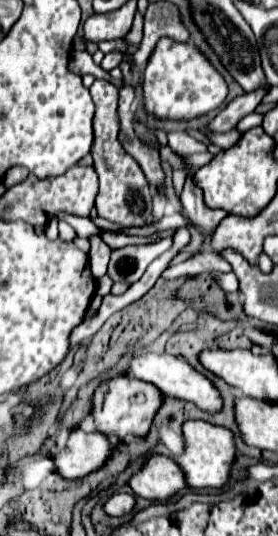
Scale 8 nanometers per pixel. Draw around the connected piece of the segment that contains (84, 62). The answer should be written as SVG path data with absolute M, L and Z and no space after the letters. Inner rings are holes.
M73 51L73 53L71 53L71 59L69 59L69 67L71 67L71 71L75 71L75 75L85 75L85 73L89 73L89 75L93 75L93 77L97 77L97 79L111 81L118 89L123 85L123 81L118 83L114 82L107 71L103 71L99 65L95 65L93 57L91 57L87 51Z

